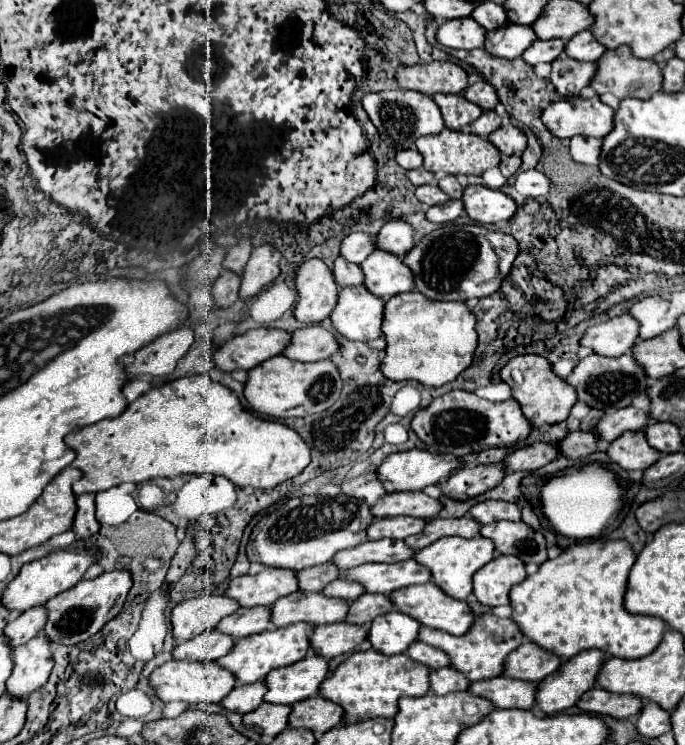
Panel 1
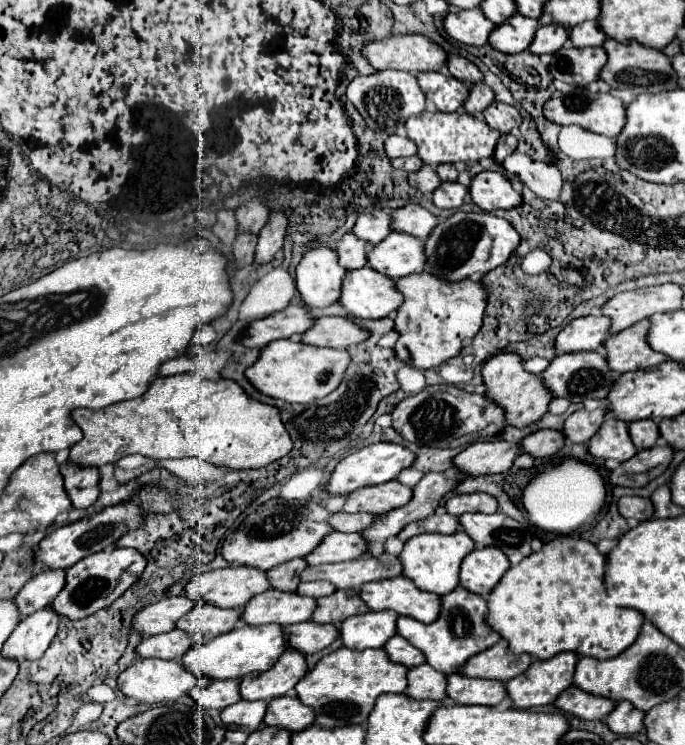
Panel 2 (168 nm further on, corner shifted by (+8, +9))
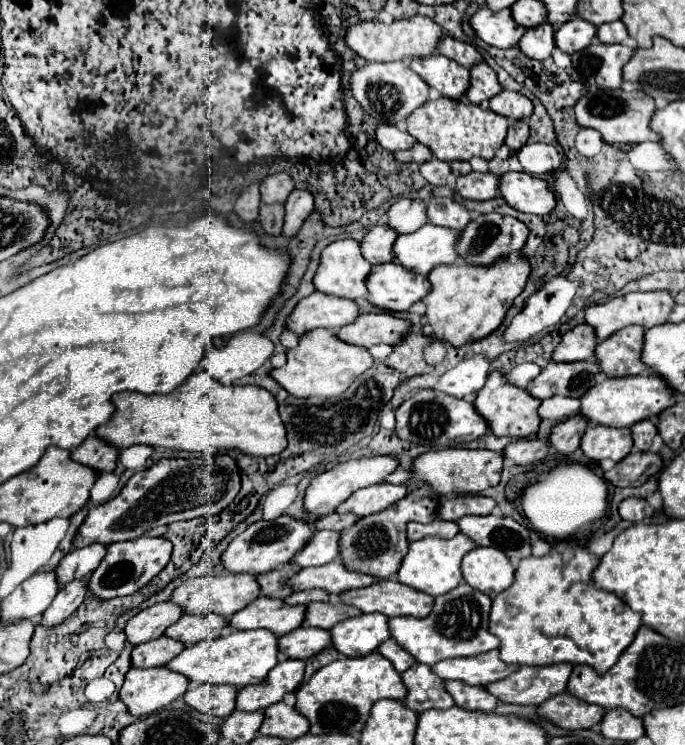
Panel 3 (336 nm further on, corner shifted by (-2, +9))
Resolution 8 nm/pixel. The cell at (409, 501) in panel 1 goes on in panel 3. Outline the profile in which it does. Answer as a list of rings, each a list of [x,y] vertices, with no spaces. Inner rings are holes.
[[[378,483],[378,485],[372,485],[372,487],[358,489],[336,511],[338,513],[354,513],[358,517],[364,517],[364,515],[372,515],[372,513],[386,509],[388,505],[396,503],[404,495],[406,495],[406,487],[402,487],[402,485]]]

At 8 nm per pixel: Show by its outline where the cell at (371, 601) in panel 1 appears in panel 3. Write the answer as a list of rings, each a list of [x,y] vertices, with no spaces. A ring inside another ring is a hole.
[[[310,603],[306,607],[304,623],[318,629],[332,629],[336,623],[348,617],[356,617],[360,611],[356,607],[344,605],[344,603]]]

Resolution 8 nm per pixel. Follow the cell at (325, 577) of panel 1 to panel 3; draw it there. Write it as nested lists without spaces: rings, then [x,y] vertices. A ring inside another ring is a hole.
[[[286,563],[286,565],[280,565],[276,567],[274,571],[270,573],[264,573],[264,575],[258,575],[256,581],[260,585],[260,593],[264,597],[276,597],[276,599],[284,599],[288,593],[292,593],[292,589],[286,585],[286,581],[298,573],[298,565],[292,565],[292,563]]]

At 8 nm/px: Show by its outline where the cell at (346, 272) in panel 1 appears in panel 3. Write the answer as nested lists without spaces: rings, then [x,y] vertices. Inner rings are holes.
[[[388,225],[370,227],[370,231],[366,233],[366,237],[362,241],[362,255],[374,265],[394,261],[392,247],[394,247],[396,237],[398,237],[396,231],[392,231],[392,227],[388,227]]]

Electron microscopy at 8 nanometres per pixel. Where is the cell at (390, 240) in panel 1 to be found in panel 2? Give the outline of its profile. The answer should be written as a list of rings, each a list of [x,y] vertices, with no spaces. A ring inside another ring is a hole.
[[[408,203],[400,209],[392,209],[390,215],[394,215],[396,233],[408,233],[418,239],[428,237],[434,225],[438,223],[438,219],[430,211],[422,209],[418,203]]]

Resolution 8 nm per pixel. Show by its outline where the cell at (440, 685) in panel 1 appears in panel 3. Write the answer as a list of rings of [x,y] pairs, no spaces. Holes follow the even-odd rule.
[[[416,663],[402,673],[402,683],[406,687],[404,705],[416,713],[428,709],[450,709],[454,705],[452,697],[444,689],[444,681],[436,677],[428,665]]]

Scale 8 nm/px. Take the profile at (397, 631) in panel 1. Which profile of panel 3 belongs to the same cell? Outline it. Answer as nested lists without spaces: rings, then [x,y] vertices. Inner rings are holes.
[[[378,613],[344,619],[330,629],[332,647],[346,657],[364,657],[390,637],[388,617]]]

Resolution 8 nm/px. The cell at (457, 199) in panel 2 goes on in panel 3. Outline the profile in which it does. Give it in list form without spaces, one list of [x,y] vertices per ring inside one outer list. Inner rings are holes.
[[[470,173],[462,175],[456,181],[454,191],[464,197],[464,199],[476,199],[476,201],[486,201],[494,199],[498,195],[498,181],[500,177],[494,173]]]

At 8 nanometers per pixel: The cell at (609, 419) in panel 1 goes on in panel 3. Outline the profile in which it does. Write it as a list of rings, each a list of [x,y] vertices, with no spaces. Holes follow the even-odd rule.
[[[574,415],[552,427],[552,431],[548,435],[548,443],[558,453],[570,455],[572,451],[576,451],[580,447],[580,437],[584,435],[586,427],[588,427],[588,421],[582,415]]]

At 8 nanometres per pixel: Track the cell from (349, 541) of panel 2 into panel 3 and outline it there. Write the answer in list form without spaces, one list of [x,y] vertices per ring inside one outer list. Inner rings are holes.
[[[314,531],[312,539],[292,557],[292,563],[298,567],[316,567],[336,561],[340,557],[338,537],[340,533],[336,531]]]

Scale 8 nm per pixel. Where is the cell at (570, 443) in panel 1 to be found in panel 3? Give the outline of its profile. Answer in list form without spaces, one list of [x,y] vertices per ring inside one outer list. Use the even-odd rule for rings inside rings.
[[[516,439],[504,451],[504,457],[516,465],[532,465],[548,455],[548,441],[542,439]]]

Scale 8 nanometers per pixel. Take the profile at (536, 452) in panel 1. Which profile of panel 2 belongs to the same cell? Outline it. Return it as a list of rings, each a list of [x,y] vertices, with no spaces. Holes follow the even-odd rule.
[[[478,441],[454,457],[454,465],[464,475],[494,475],[510,471],[524,451],[510,441]]]

